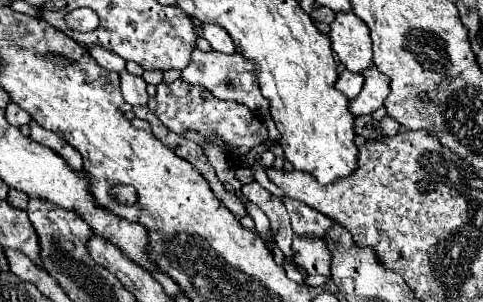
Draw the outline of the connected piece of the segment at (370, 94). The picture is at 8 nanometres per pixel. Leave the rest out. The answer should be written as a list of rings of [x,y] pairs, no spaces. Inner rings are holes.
[[[368,66],[362,72],[362,76],[364,76],[364,88],[354,100],[350,100],[350,112],[354,116],[372,114],[376,108],[382,106],[384,98],[388,96],[390,78],[386,78],[376,66]]]

